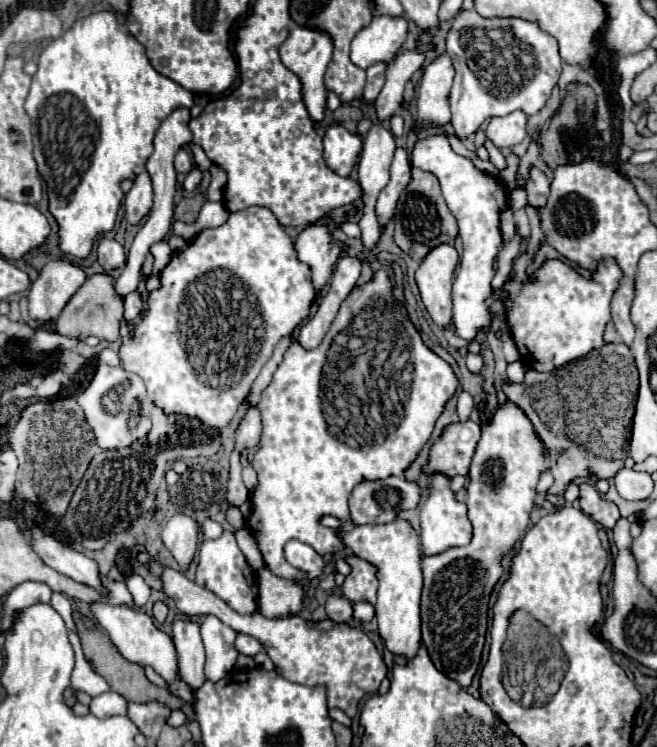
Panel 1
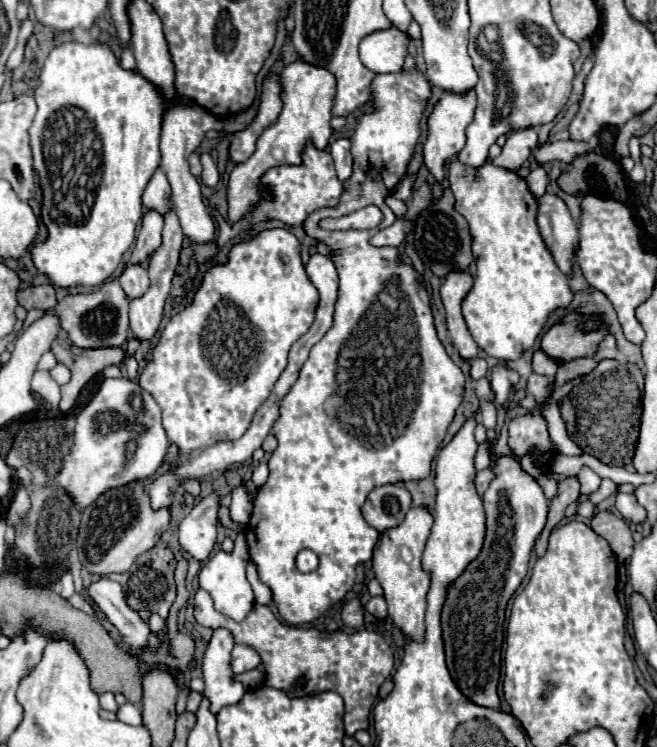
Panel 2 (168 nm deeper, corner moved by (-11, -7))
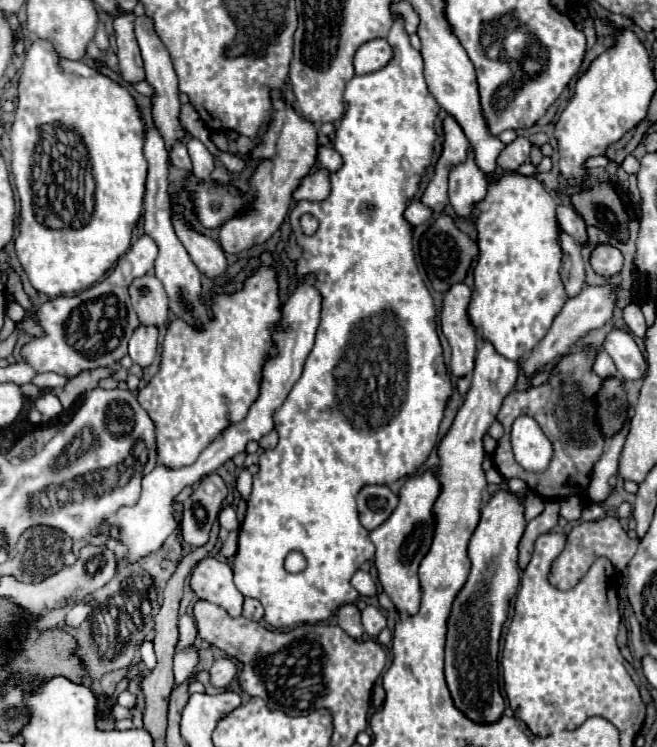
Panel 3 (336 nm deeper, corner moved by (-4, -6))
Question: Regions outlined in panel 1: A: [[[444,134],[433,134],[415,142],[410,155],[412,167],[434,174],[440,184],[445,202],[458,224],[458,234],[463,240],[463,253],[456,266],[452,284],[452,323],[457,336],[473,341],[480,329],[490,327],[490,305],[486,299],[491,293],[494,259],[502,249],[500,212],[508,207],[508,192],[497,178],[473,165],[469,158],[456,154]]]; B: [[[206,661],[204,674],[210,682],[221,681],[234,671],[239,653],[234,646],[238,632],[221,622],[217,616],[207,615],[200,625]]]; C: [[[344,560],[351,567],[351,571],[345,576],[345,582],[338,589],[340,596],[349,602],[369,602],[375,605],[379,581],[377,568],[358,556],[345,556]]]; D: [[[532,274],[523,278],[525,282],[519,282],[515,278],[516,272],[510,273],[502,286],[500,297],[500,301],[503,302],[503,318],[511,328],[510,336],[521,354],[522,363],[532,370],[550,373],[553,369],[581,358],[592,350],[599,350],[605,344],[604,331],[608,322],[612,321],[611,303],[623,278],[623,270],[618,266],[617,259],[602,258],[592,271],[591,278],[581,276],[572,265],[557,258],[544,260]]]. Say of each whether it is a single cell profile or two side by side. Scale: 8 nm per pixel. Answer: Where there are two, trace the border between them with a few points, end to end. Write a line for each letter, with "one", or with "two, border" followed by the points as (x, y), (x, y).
A: one
B: one
C: one
D: one

